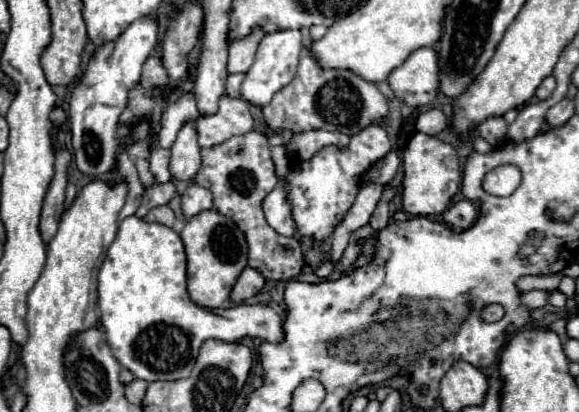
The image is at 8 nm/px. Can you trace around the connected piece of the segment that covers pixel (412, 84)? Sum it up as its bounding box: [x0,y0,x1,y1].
[389,47,439,107]

